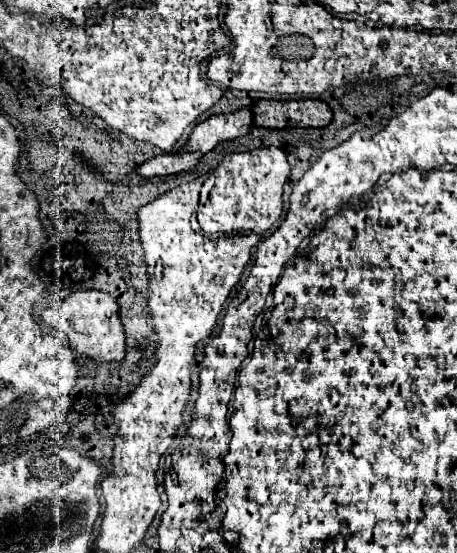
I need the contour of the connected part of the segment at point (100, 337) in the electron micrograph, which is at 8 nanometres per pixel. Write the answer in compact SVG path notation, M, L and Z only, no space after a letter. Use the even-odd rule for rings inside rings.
M80 290L66 298L62 304L52 304L42 320L64 332L70 338L70 346L80 354L96 360L96 362L112 362L122 360L126 354L126 334L120 322L120 306L112 294L98 290Z

